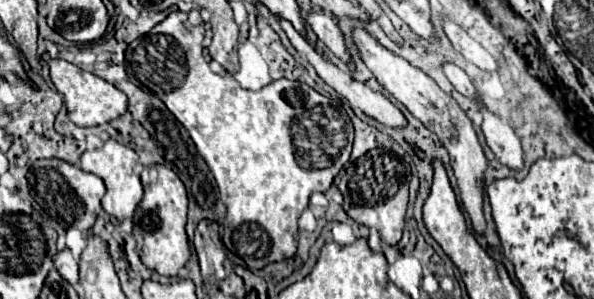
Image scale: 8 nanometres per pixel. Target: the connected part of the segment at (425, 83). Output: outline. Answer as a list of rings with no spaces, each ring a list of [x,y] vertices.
[[[355,28],[353,30],[353,38],[355,38],[355,44],[359,48],[359,54],[361,54],[365,66],[373,72],[377,82],[397,102],[401,102],[417,120],[421,120],[423,126],[427,126],[439,138],[439,142],[445,146],[445,150],[449,152],[449,158],[451,158],[451,168],[453,168],[455,178],[457,178],[461,202],[463,202],[463,206],[465,206],[465,210],[467,210],[467,214],[471,218],[473,230],[477,234],[485,234],[487,222],[483,218],[483,184],[485,184],[487,158],[485,158],[485,152],[483,152],[483,148],[479,144],[479,138],[477,138],[475,128],[473,128],[471,120],[467,118],[467,114],[425,72],[413,68],[407,60],[403,60],[403,58],[395,56],[393,52],[385,50],[383,46],[379,46],[375,42],[375,38],[367,30]]]

